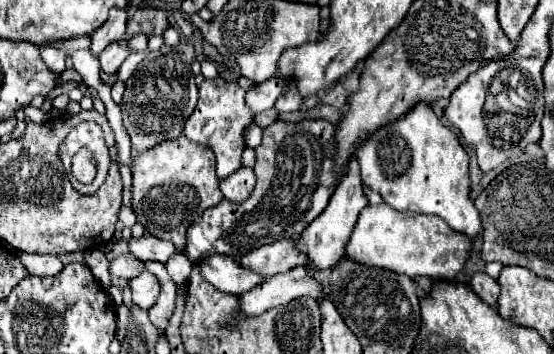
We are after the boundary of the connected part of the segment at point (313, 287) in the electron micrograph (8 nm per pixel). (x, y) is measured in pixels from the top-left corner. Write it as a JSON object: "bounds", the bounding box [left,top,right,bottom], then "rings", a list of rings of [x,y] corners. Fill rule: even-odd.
{"bounds":[240,266,326,316],"rings":[[[298,266],[284,274],[270,276],[270,280],[264,280],[262,284],[244,292],[244,296],[240,296],[240,308],[248,316],[258,316],[298,296],[310,296],[314,300],[326,296],[324,286],[308,272],[306,266]]]}

